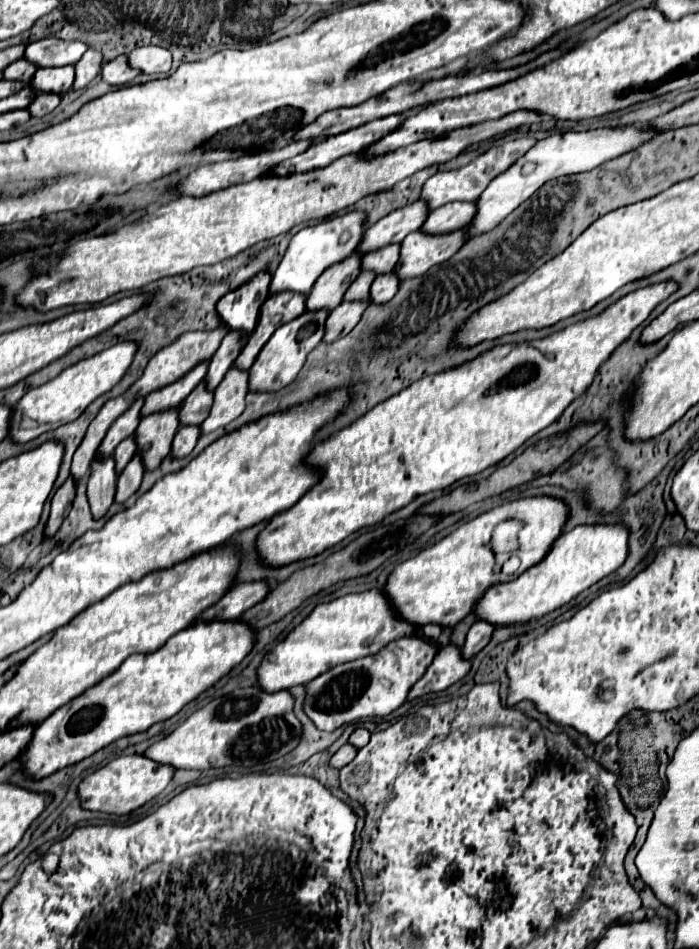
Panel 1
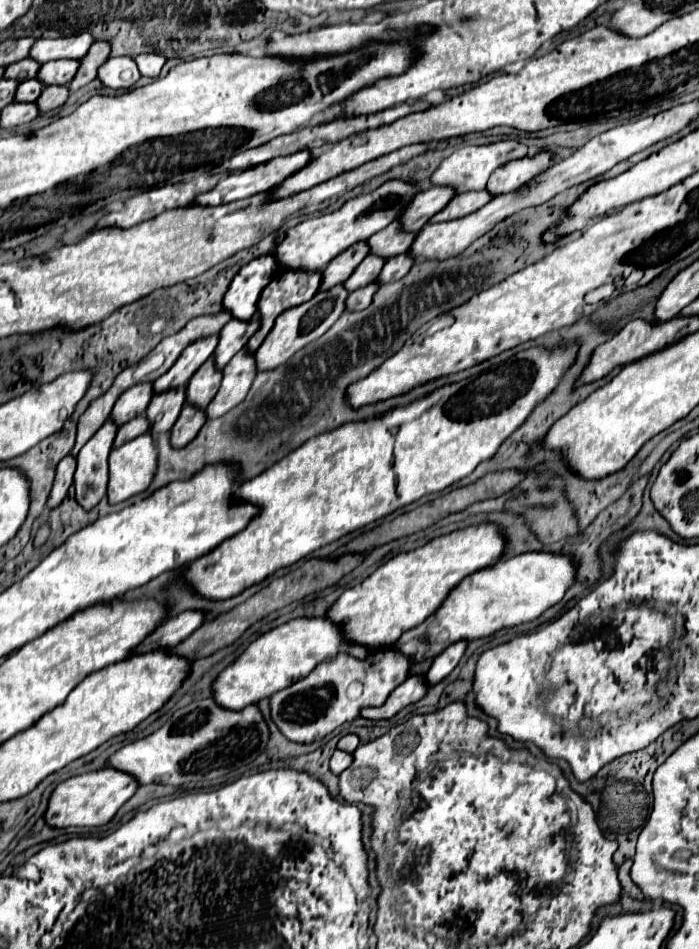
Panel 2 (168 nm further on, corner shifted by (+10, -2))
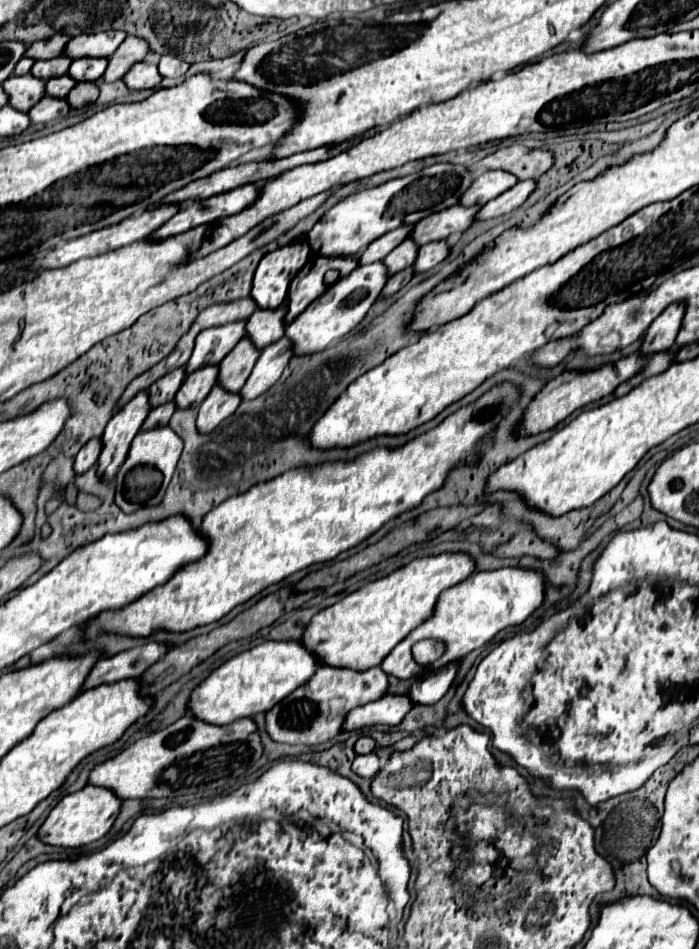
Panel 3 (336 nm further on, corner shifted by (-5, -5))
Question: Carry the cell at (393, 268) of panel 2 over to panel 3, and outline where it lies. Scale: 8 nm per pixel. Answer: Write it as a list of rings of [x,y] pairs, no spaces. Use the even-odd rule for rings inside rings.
[[[431,242],[425,246],[419,246],[417,258],[413,262],[413,270],[419,272],[427,272],[433,266],[437,266],[441,260],[445,260],[445,256],[449,254],[449,246],[445,242]]]

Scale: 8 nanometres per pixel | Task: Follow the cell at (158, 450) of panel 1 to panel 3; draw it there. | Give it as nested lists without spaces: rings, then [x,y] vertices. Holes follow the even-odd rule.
[[[205,366],[189,374],[181,384],[179,392],[175,394],[177,408],[195,408],[197,404],[201,404],[211,392],[211,388],[217,384],[217,372],[217,366]]]

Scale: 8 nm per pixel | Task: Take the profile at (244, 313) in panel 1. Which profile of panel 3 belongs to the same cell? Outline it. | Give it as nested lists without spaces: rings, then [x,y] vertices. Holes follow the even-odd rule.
[[[287,244],[265,254],[255,270],[251,298],[259,308],[277,308],[287,296],[291,278],[305,266],[309,258],[309,244]]]

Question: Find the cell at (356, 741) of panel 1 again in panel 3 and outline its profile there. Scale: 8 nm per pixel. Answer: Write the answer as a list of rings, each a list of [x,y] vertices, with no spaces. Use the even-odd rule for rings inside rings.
[[[361,736],[357,742],[355,742],[355,752],[357,754],[369,754],[375,750],[375,740],[369,738],[369,736]]]

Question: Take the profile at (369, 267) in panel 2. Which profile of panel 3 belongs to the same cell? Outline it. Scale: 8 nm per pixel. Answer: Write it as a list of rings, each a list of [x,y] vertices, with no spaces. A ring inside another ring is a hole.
[[[405,238],[395,250],[391,250],[391,254],[387,254],[387,258],[383,260],[383,264],[387,266],[387,274],[395,274],[399,270],[405,270],[407,266],[413,264],[417,256],[417,244],[411,238]]]

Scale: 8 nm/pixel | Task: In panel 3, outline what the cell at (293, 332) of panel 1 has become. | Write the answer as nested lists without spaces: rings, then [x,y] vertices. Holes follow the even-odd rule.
[[[381,262],[355,268],[347,278],[337,280],[323,296],[319,296],[305,312],[301,312],[291,326],[285,328],[285,336],[291,340],[291,350],[295,356],[313,354],[325,350],[333,340],[347,336],[367,314],[371,304],[377,300],[381,288],[387,282],[387,272]]]

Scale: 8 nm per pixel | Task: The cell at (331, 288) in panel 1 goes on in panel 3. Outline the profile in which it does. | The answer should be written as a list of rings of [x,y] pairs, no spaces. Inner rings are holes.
[[[401,226],[399,230],[391,230],[391,234],[371,242],[371,246],[367,246],[367,250],[359,256],[359,266],[371,264],[375,260],[383,260],[395,246],[399,246],[409,236],[409,232],[411,232],[409,226]]]

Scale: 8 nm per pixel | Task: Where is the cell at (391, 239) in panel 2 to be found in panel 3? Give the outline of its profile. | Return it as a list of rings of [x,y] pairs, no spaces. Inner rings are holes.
[[[457,204],[457,206],[445,208],[441,212],[429,214],[427,218],[421,218],[417,224],[413,224],[409,238],[419,246],[435,242],[435,240],[445,240],[453,232],[467,230],[467,226],[473,222],[473,216],[479,208],[481,206],[465,208],[465,206]]]

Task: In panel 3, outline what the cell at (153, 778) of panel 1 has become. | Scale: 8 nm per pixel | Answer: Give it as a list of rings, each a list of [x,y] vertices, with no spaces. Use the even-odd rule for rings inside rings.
[[[87,784],[85,788],[61,798],[61,802],[51,810],[51,814],[47,816],[47,820],[39,828],[39,838],[45,844],[65,846],[65,848],[77,848],[77,846],[89,844],[93,840],[99,840],[115,824],[115,820],[121,812],[121,804],[123,804],[123,800],[115,792],[111,792],[109,788]]]

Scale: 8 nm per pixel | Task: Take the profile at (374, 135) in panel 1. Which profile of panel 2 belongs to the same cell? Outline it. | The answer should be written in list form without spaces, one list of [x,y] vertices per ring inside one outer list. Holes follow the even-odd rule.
[[[298,151],[290,157],[272,159],[268,163],[260,163],[256,167],[234,171],[226,179],[220,179],[212,191],[206,191],[198,195],[192,205],[196,207],[216,207],[230,201],[238,201],[242,197],[250,197],[256,193],[264,193],[276,185],[280,185],[288,175],[296,173],[300,167],[304,167],[310,161],[308,151]]]

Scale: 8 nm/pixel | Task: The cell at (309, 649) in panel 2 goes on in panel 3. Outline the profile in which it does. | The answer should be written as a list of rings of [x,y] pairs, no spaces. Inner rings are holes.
[[[269,640],[247,652],[241,652],[213,670],[191,694],[189,708],[193,716],[211,724],[231,724],[243,716],[255,716],[271,710],[285,696],[303,686],[323,662],[309,652],[301,640]]]

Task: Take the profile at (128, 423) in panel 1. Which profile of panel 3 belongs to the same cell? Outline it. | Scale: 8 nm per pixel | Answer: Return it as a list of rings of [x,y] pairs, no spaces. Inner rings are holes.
[[[175,368],[167,372],[163,378],[159,378],[153,386],[149,386],[149,404],[155,408],[159,404],[167,404],[173,400],[175,392],[179,390],[181,382],[185,380],[185,368]]]

